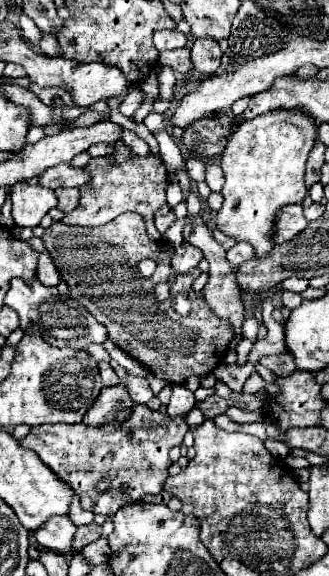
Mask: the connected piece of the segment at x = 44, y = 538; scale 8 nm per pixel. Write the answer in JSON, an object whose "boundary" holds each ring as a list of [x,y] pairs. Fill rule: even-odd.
{"boundary":[[[55,515],[51,519],[47,519],[47,523],[43,523],[35,533],[35,541],[41,549],[49,549],[55,553],[65,553],[65,555],[73,555],[71,549],[71,539],[75,535],[75,525],[71,523],[69,517],[65,515]]]}

